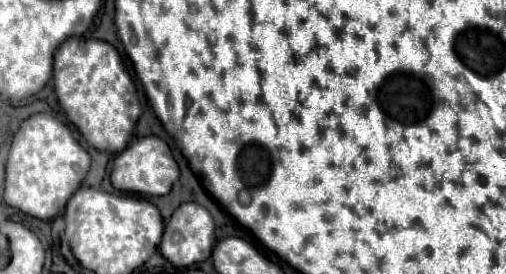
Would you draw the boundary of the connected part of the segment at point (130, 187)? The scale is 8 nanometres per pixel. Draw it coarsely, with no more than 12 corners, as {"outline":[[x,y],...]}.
{"outline":[[158,136],[116,154],[110,180],[124,192],[162,196],[180,174]]}

